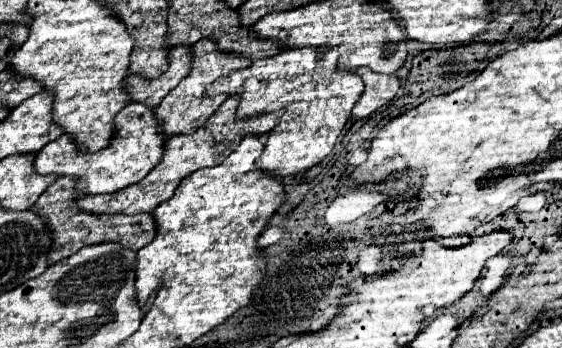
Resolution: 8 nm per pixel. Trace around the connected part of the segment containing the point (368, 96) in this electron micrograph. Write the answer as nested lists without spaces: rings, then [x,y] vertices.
[[[360,67],[356,71],[356,75],[362,77],[366,89],[364,89],[360,101],[352,109],[352,119],[368,117],[378,107],[386,105],[396,95],[396,91],[400,87],[400,81],[396,75],[380,75],[380,73],[374,73],[366,67]]]

